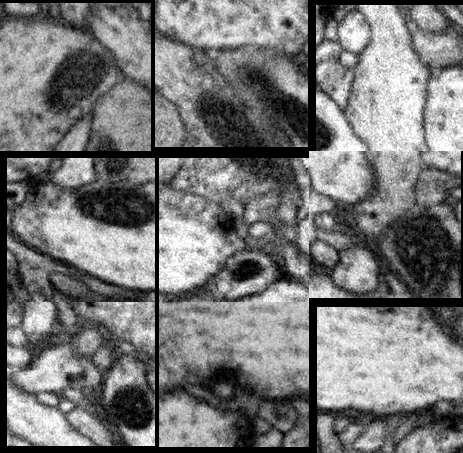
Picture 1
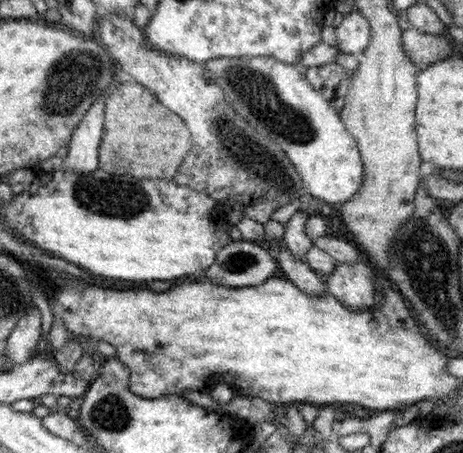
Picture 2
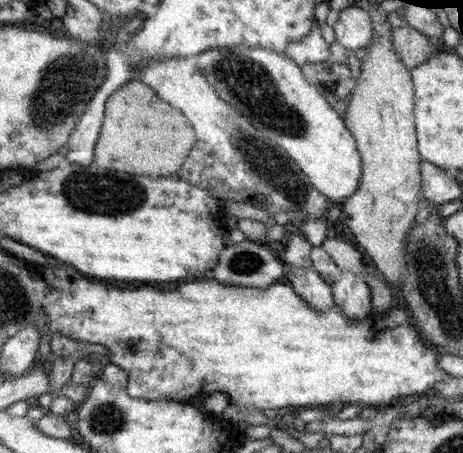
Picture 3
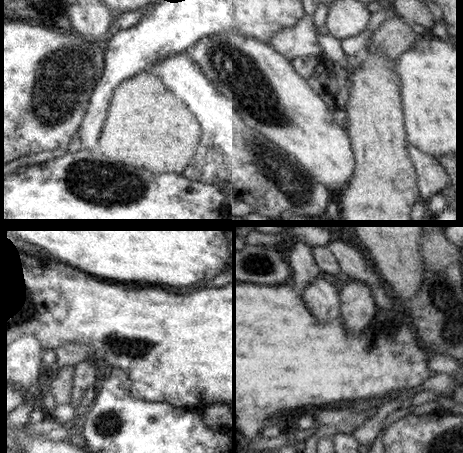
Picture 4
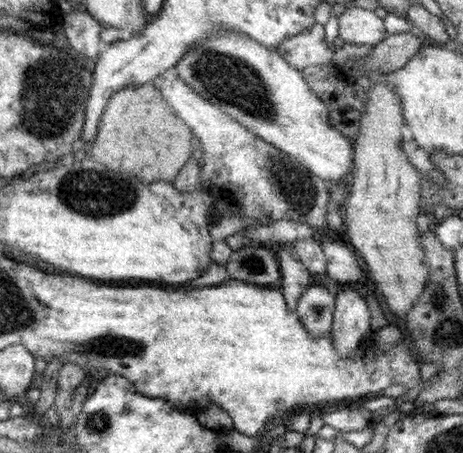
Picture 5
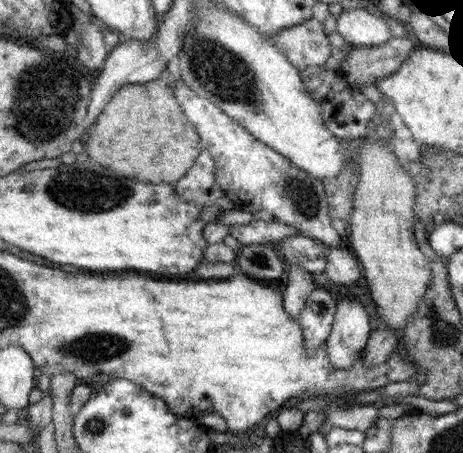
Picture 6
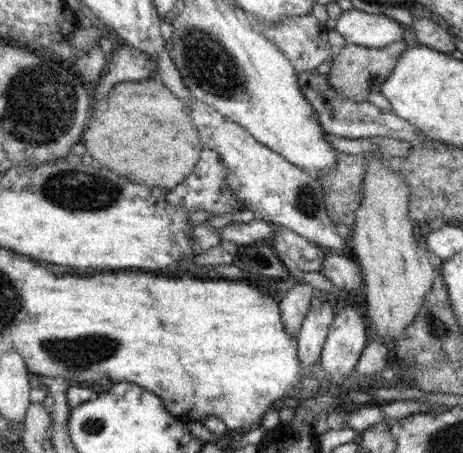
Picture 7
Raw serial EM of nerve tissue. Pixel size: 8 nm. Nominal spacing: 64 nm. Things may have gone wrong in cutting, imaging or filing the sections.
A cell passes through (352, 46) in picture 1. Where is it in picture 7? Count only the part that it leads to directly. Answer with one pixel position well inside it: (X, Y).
(359, 28)

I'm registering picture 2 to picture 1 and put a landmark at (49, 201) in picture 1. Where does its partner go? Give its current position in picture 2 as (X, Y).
(54, 192)

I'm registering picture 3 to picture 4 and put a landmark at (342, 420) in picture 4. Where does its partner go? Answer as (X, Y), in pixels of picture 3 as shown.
(339, 421)

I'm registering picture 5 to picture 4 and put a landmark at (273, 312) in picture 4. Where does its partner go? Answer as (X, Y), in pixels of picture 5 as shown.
(267, 316)

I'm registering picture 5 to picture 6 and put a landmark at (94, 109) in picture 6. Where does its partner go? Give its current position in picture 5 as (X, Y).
(93, 109)

